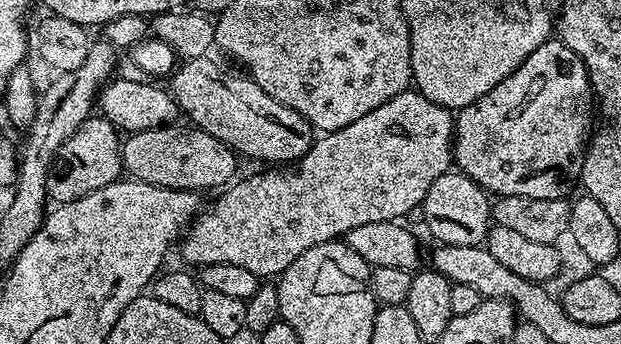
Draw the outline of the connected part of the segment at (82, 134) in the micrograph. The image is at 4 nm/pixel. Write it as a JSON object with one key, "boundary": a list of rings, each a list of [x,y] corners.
{"boundary":[[[92,116],[84,120],[81,128],[61,144],[57,156],[47,173],[47,196],[52,203],[62,204],[81,200],[89,192],[97,192],[97,188],[105,188],[109,184],[120,181],[124,173],[122,162],[121,134],[110,120],[102,116]]]}

